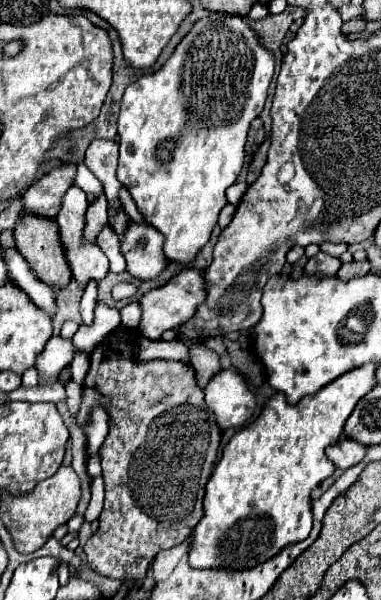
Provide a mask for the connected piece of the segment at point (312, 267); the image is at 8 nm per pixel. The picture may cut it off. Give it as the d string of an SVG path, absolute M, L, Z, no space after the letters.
M318 253L316 257L312 257L312 259L308 259L308 263L306 263L306 267L304 267L304 273L306 275L320 275L320 277L332 277L332 275L336 275L336 271L340 269L340 259L336 259L336 257L330 257L330 255L326 255L326 253Z

